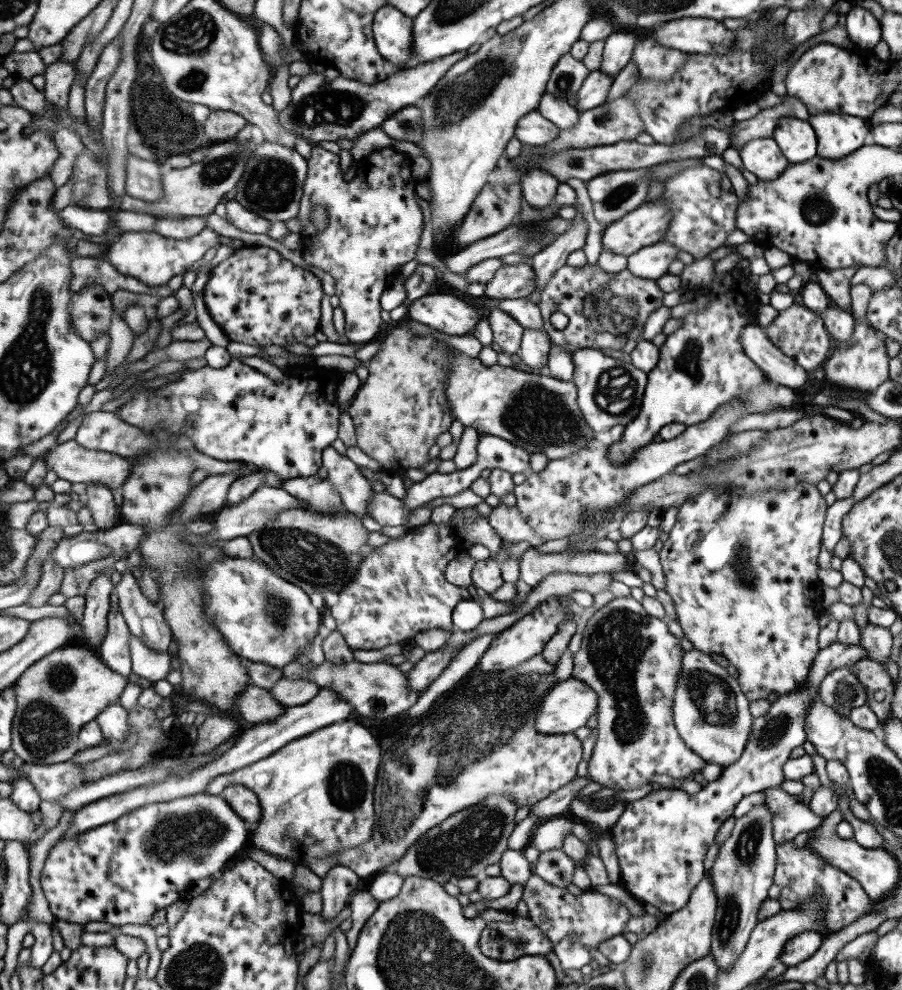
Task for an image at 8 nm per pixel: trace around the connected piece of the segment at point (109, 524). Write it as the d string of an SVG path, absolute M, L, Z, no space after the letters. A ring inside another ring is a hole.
M103 482L87 484L86 500L92 510L93 520L98 529L111 530L123 524L120 508L114 498L114 493Z

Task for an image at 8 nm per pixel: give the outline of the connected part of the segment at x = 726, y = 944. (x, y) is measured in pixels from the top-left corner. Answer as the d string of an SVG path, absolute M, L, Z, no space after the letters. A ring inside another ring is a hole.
M763 804L749 809L747 814L736 818L731 834L719 846L714 863L708 870L708 879L713 887L713 892L715 892L715 898L717 898L709 953L719 971L727 971L735 963L739 954L743 952L751 930L759 922L756 917L759 905L768 898L767 889L774 883L772 878L776 861L776 844L772 839L770 818L771 814Z

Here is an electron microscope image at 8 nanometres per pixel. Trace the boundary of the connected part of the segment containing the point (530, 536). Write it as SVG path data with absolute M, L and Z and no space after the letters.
M498 504L493 507L491 514L485 519L495 530L502 542L513 543L525 541L533 548L544 543L543 538L539 538L519 516L516 506L503 506Z

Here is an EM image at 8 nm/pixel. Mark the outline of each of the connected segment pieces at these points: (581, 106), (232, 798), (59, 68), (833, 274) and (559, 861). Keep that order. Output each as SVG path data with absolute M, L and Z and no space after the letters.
M599 69L589 71L576 94L575 112L581 114L587 110L600 106L609 92L612 76Z
M233 783L226 786L221 795L247 821L258 823L263 818L259 797L251 787Z
M61 61L49 65L43 89L46 99L59 111L69 111L70 92L77 77L77 66L73 62Z
M849 266L838 269L815 269L812 280L824 290L831 303L845 312L849 312L851 300L849 299L850 278L859 266Z
M561 849L548 850L539 853L536 863L532 865L532 872L553 886L565 888L571 883L571 877L576 863Z

